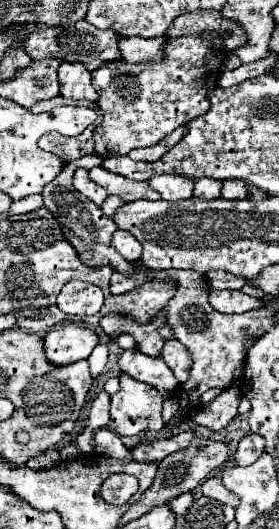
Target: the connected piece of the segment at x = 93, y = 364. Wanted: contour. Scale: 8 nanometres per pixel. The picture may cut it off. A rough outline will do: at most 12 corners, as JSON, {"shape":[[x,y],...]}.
{"shape":[[99,344],[89,360],[94,379],[105,368],[109,344]]}

